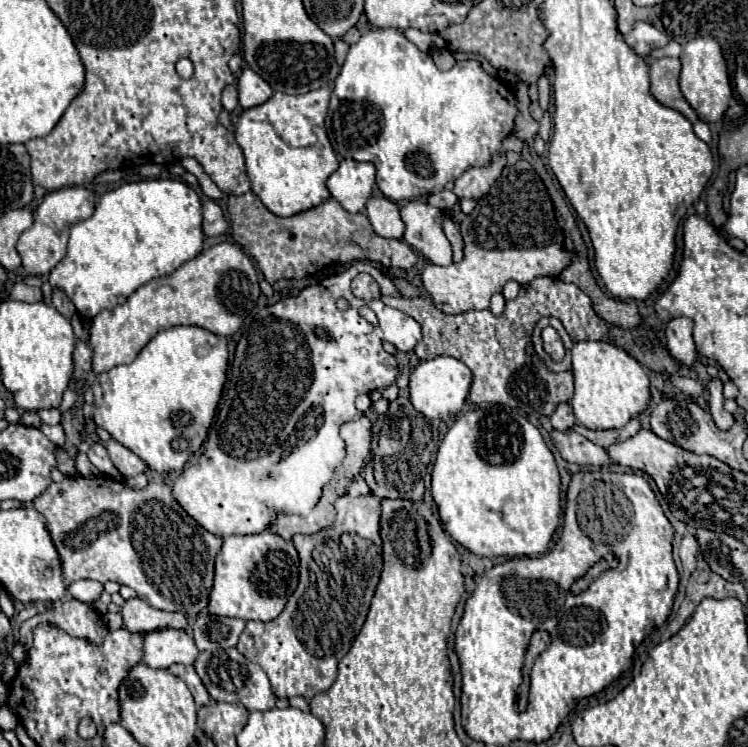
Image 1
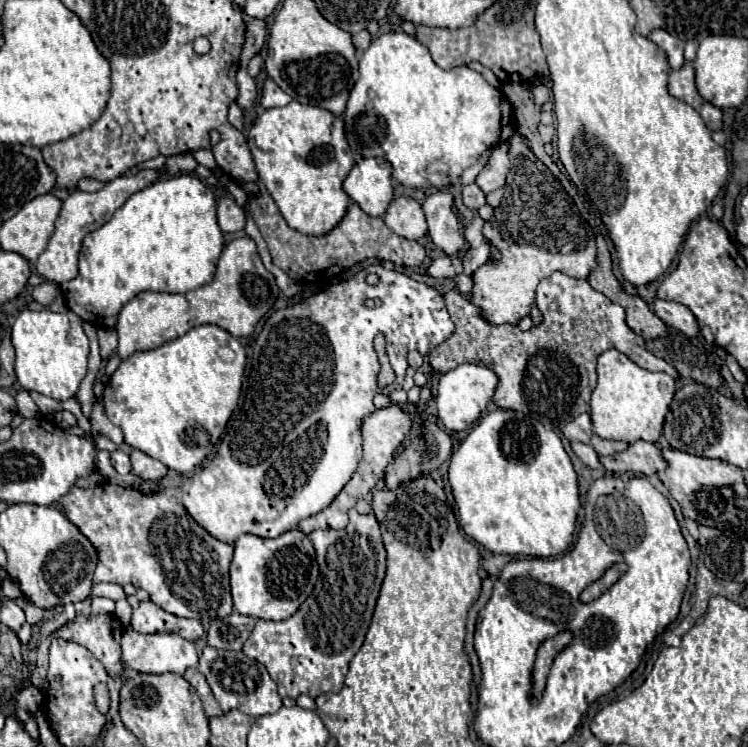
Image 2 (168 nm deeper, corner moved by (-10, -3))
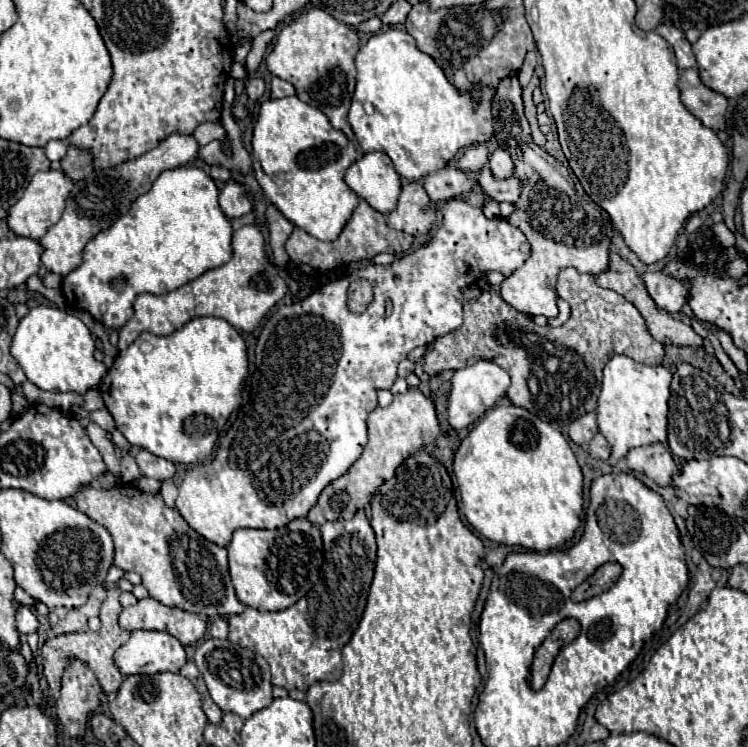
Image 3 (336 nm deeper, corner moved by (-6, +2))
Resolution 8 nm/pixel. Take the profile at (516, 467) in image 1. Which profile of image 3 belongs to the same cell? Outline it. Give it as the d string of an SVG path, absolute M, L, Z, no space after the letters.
M497 404L485 412L455 452L453 470L461 488L467 522L493 542L547 552L571 540L583 514L583 472L565 436L529 410L513 404Z

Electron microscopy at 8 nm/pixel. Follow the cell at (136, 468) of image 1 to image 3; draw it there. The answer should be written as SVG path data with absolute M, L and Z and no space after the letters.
M139 450L135 454L135 460L143 472L143 476L149 476L149 478L155 478L159 482L165 482L165 480L171 480L175 476L175 464L169 462L169 460L163 460L163 458L157 458L153 456L151 452L147 450Z

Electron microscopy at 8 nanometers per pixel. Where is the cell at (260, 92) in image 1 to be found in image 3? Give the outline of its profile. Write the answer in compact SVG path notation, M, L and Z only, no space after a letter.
M273 78L273 82L271 82L271 98L285 98L285 96L293 96L295 94L295 88L289 84L289 82L285 82L285 80L281 80L281 78Z

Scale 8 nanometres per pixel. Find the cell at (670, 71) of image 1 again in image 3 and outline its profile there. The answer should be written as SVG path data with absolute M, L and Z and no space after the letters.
M697 68L683 70L679 76L679 88L681 88L681 100L685 108L701 120L703 126L719 132L725 130L725 110L727 110L727 98L711 88L707 88Z

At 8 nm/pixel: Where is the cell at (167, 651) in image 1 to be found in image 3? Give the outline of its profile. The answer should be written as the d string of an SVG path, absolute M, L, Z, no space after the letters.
M135 630L131 632L129 642L113 654L113 662L123 676L151 676L159 672L179 672L187 658L183 644L171 634L155 630Z

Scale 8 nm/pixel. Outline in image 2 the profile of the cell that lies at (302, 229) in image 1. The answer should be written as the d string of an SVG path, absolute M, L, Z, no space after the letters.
M259 185L259 195L249 199L249 211L251 211L263 239L269 245L273 263L281 271L285 271L289 277L293 277L295 281L311 277L317 271L329 269L333 265L347 269L347 267L351 267L351 265L355 265L363 259L369 259L369 257L377 257L381 261L389 259L399 267L419 267L423 263L425 249L417 241L409 241L409 239L395 235L383 223L381 217L369 217L367 213L363 213L359 209L357 203L351 203L345 217L329 233L319 235L319 237L317 235L305 235L305 233L291 229L285 223L285 219L281 217L275 201L271 199L271 195L267 193L267 189L263 185Z

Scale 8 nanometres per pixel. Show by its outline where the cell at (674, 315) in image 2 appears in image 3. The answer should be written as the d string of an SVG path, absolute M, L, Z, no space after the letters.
M663 270L645 272L641 278L659 308L667 312L679 312L687 302L689 296L687 282L679 282L679 278L671 278L671 274L663 274Z

